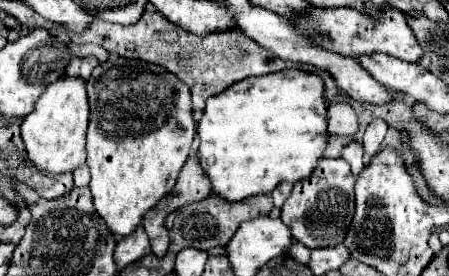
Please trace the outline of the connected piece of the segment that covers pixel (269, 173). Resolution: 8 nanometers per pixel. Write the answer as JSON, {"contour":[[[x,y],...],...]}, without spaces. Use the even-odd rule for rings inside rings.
{"contour":[[[279,71],[279,73],[271,73],[271,75],[263,75],[263,77],[247,77],[231,87],[227,87],[223,93],[215,95],[215,97],[209,97],[207,99],[207,105],[205,105],[205,111],[203,111],[203,117],[201,121],[197,123],[197,137],[199,137],[199,163],[205,171],[205,175],[209,177],[211,181],[211,189],[215,195],[223,197],[225,201],[243,201],[243,197],[253,197],[253,195],[259,195],[259,193],[271,193],[281,181],[287,181],[287,183],[297,183],[305,177],[309,177],[313,173],[313,169],[317,167],[319,159],[323,157],[323,151],[325,151],[325,145],[327,145],[327,101],[323,99],[323,79],[319,75],[313,75],[313,73],[305,73],[305,71]],[[291,73],[299,73],[295,79],[287,77]]]}

